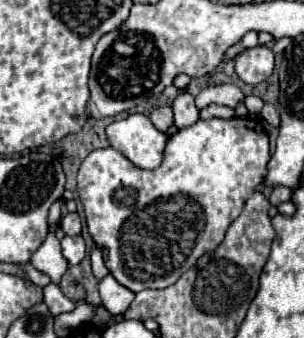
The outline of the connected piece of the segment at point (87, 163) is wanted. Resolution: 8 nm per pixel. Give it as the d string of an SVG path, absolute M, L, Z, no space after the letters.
M246 117L199 119L192 127L172 135L164 151L166 155L158 169L142 171L112 147L96 149L84 159L78 171L78 195L84 205L88 231L102 249L112 277L134 293L170 287L206 251L214 251L222 243L230 223L240 215L246 199L260 187L270 159L264 127L260 121Z

